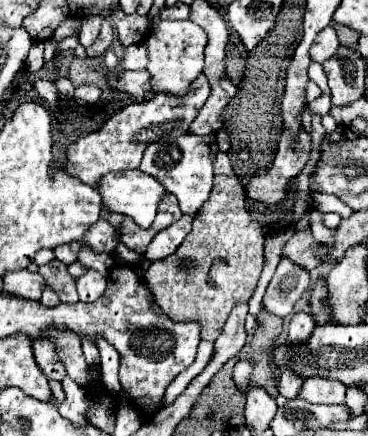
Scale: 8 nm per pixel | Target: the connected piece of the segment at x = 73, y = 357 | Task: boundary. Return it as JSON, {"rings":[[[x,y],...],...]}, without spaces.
{"rings":[[[53,334],[51,340],[57,346],[57,354],[65,364],[69,378],[73,378],[81,388],[87,388],[89,366],[81,352],[81,338],[77,334]]]}

